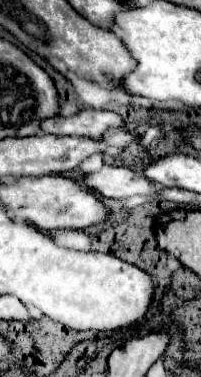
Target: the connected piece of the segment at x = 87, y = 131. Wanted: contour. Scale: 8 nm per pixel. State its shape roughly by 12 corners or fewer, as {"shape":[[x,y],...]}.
{"shape":[[83,109],[49,117],[41,129],[53,135],[101,137],[123,125],[117,113]]}

